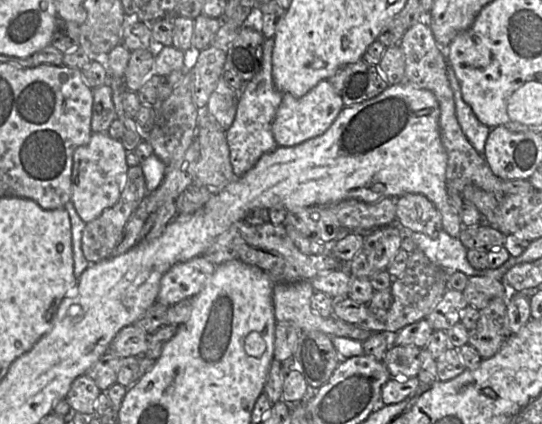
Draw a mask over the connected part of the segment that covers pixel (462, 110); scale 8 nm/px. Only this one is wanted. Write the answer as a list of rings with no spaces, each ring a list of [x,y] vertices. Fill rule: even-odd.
[[[449,64],[447,75],[453,93],[455,114],[458,124],[473,148],[478,154],[484,156],[485,142],[491,129],[476,118],[472,109],[463,100],[460,85]]]

